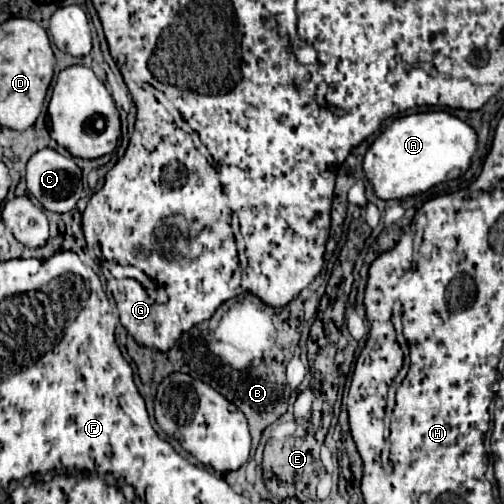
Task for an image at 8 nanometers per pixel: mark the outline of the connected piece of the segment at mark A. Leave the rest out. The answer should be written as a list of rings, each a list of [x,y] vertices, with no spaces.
[[[432,110],[408,114],[396,118],[368,148],[364,156],[364,174],[378,198],[400,200],[422,194],[440,182],[464,174],[476,154],[476,146],[476,130],[448,112]]]

